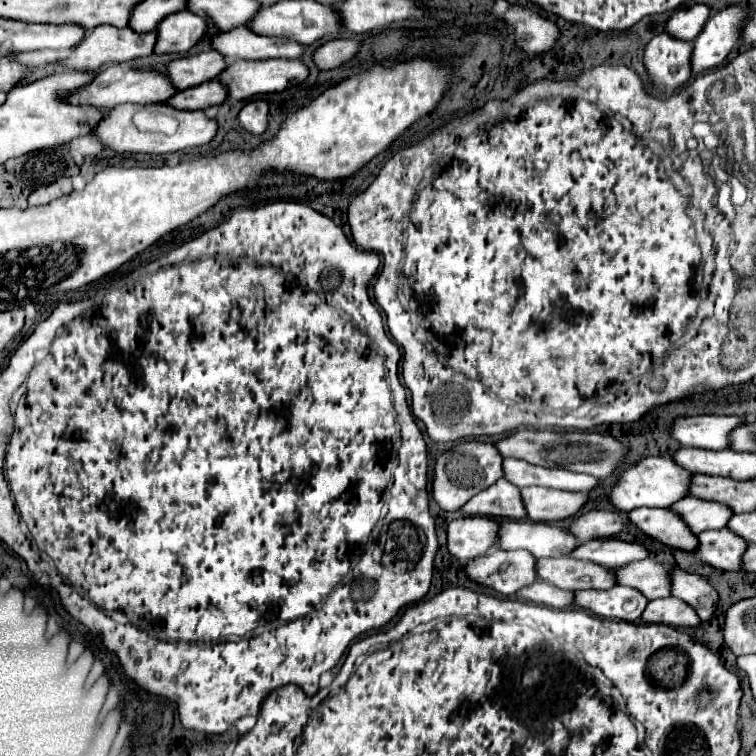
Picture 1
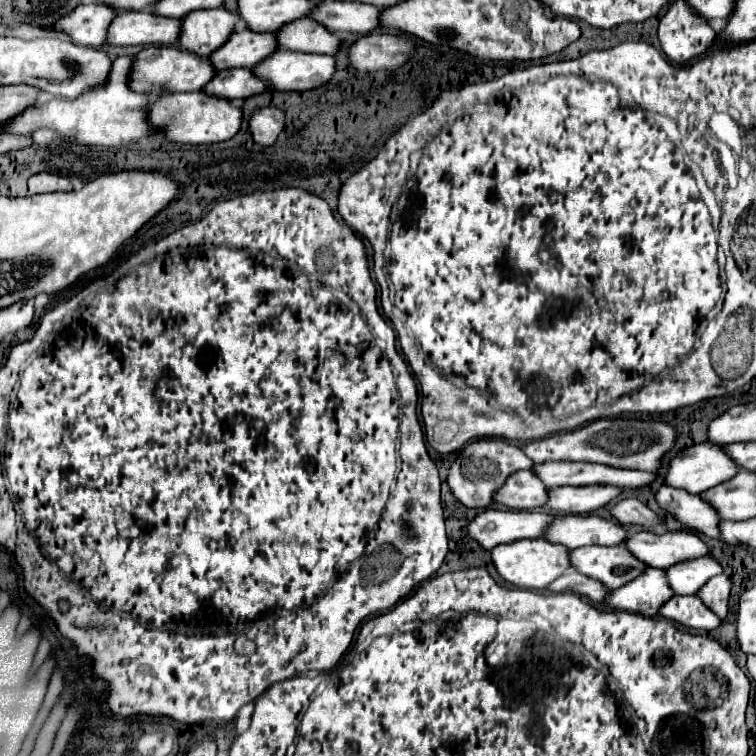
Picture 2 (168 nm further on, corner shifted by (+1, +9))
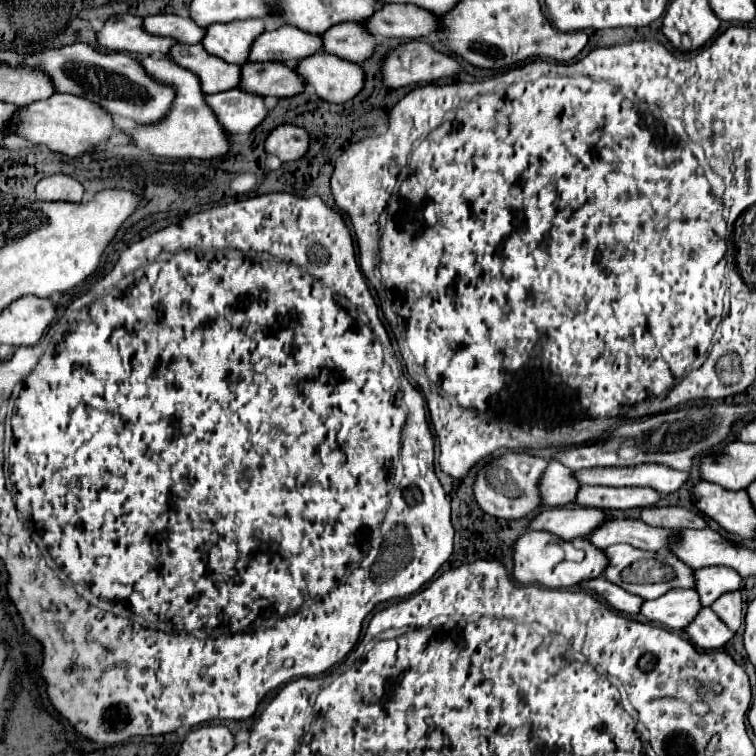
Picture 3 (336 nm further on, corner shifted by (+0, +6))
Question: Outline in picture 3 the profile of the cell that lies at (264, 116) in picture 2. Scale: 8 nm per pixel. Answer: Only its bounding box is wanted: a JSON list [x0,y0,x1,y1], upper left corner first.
[265,124,309,162]

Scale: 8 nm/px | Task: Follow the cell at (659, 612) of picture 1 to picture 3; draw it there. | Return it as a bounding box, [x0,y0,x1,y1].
[687,608,733,650]

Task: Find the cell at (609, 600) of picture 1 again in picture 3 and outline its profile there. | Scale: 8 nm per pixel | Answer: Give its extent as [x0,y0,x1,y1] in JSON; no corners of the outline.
[641,588,701,630]

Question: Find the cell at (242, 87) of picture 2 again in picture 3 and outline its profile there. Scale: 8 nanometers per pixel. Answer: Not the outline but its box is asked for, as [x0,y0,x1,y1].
[241,62,305,98]

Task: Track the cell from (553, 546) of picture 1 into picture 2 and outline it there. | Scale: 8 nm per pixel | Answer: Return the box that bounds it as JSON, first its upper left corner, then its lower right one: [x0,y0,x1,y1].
[542,515,628,549]

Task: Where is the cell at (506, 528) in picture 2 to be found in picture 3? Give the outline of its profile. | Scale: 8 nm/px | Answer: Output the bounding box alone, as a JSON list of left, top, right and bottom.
[531,508,611,538]

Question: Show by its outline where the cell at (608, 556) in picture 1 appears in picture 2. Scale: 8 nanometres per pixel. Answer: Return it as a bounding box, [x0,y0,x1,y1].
[624,531,708,567]

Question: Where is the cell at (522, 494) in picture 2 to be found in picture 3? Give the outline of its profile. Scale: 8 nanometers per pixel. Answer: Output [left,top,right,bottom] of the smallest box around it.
[541,460,581,506]

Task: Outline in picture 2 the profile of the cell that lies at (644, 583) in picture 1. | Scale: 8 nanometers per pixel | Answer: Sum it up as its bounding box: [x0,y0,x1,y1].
[664,557,722,595]

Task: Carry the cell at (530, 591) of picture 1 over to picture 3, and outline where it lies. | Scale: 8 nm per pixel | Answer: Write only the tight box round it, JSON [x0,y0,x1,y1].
[581,578,645,614]

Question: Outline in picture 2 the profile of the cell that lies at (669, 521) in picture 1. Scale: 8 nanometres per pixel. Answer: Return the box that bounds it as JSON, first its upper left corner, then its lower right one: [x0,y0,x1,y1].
[656,485,720,539]

